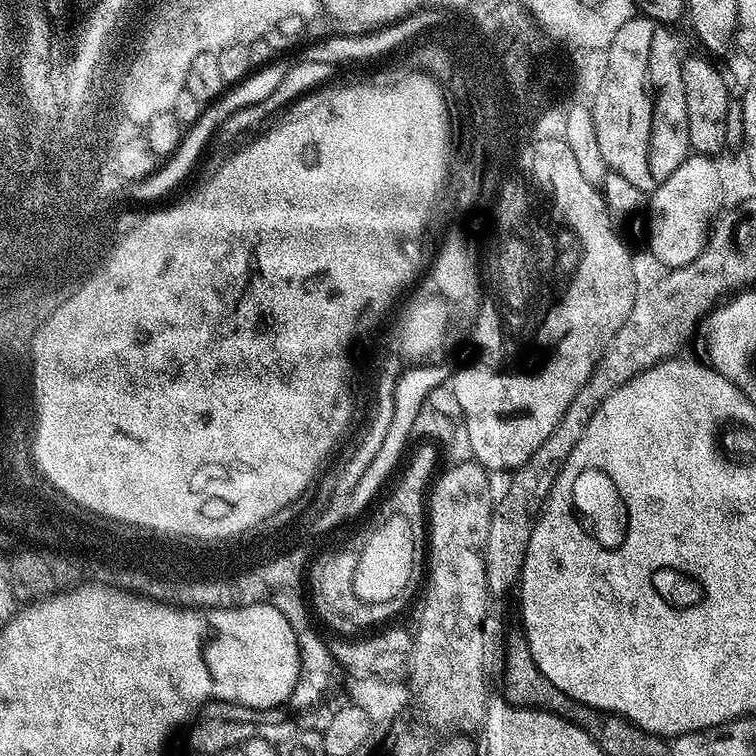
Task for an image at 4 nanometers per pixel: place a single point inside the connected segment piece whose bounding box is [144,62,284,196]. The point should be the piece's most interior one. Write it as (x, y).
(259, 82)

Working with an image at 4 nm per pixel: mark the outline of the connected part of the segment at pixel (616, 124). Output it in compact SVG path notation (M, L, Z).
M618 30L614 34L614 48L610 48L610 92L618 92L618 106L616 112L610 116L598 116L593 120L594 131L598 138L598 148L602 152L607 167L611 171L622 174L630 186L638 186L646 194L650 194L652 178L646 174L644 162L644 140L648 132L648 104L642 96L642 70L646 60L646 42L624 42L624 31Z

